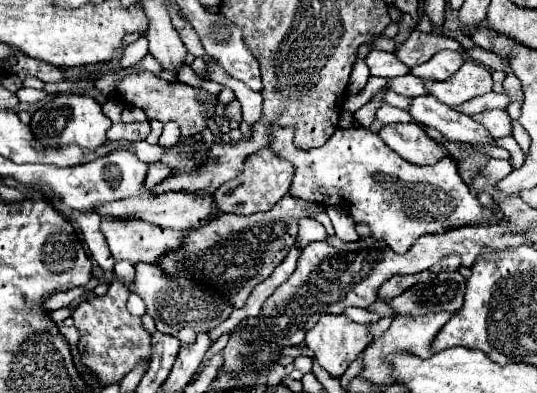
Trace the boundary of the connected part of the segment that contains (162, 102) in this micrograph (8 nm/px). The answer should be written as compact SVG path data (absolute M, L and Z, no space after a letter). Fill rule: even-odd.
M129 34L121 48L115 50L113 58L109 62L103 62L103 64L87 64L83 66L81 70L81 80L99 80L103 76L117 76L117 86L115 90L119 92L121 100L125 100L127 104L131 106L137 106L141 110L145 110L145 114L149 118L155 118L159 122L169 122L169 120L175 120L179 126L181 126L181 136L195 136L203 130L203 126L207 126L205 118L213 118L215 114L215 104L211 106L201 106L199 100L197 100L197 92L183 84L183 82L165 82L161 80L159 76L155 76L153 72L147 72L147 70L133 70L129 72L129 68L123 68L121 66L121 58L123 58L123 52L129 44L133 44L135 40L139 40L141 34Z

